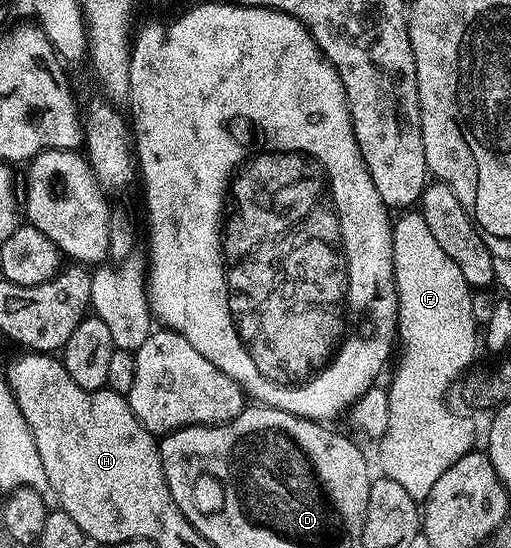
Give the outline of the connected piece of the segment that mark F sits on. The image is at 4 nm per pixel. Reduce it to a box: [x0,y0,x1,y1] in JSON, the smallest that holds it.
[378,215,478,501]

